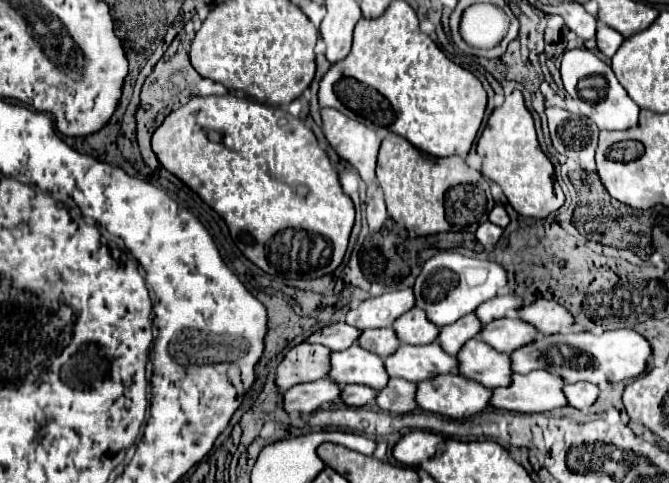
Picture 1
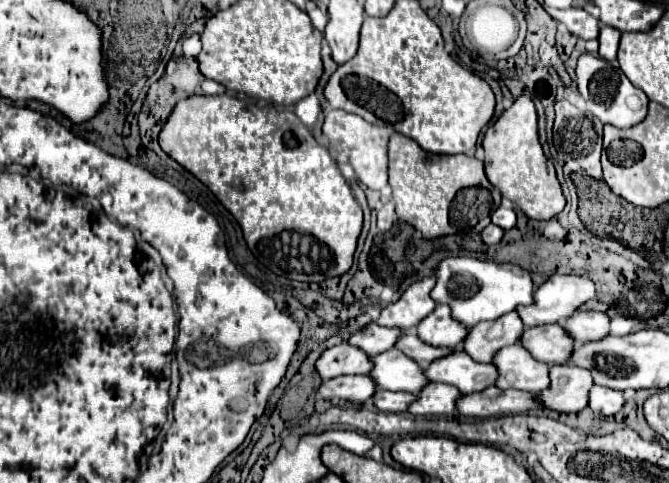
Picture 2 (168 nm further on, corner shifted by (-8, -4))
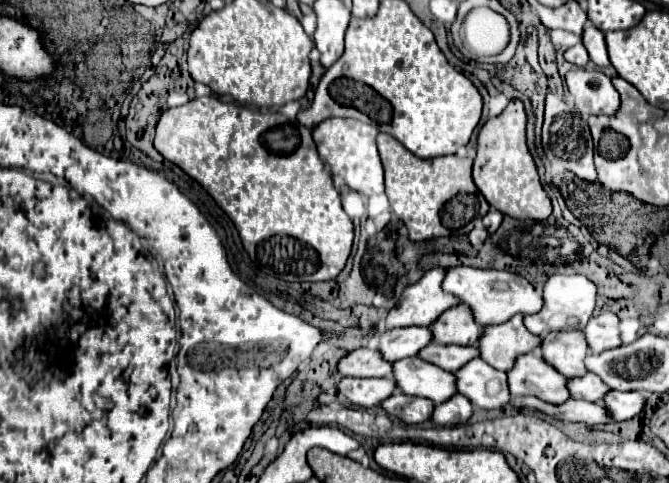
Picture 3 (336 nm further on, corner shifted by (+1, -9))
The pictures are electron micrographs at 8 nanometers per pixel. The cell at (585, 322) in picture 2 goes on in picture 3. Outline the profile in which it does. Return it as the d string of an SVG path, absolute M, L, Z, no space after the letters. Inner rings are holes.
M605 312L605 314L599 314L599 316L591 318L587 322L587 328L585 328L587 346L595 354L621 346L617 326L619 326L619 318L613 312Z

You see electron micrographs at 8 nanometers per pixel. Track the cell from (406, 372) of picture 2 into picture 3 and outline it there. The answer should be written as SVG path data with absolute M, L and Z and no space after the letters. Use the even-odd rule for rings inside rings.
M403 358L393 362L393 378L397 390L407 396L429 398L435 404L453 396L455 376L421 358Z

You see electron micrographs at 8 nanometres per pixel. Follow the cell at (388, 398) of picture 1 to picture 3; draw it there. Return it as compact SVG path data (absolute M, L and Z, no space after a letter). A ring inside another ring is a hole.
M453 394L447 402L435 404L431 420L437 426L455 426L455 424L463 424L469 420L473 408L467 402L467 398L463 394Z

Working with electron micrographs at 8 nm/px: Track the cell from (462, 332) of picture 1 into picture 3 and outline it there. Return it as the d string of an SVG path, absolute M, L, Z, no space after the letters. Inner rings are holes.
M517 314L499 326L485 326L479 338L479 356L493 368L507 372L517 354L531 352L539 344L541 338L531 334L523 326L523 314Z

